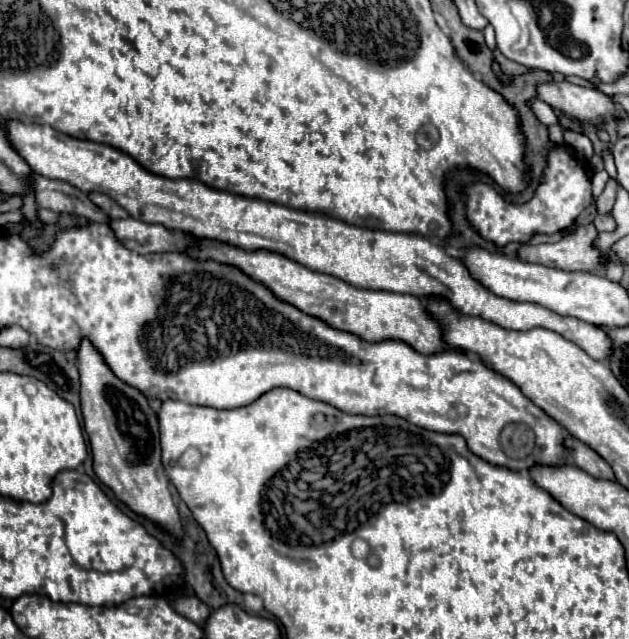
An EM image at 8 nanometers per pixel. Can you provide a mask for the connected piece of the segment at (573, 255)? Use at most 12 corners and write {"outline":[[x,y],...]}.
{"outline":[[593,223],[517,257],[563,271],[603,273]]}

